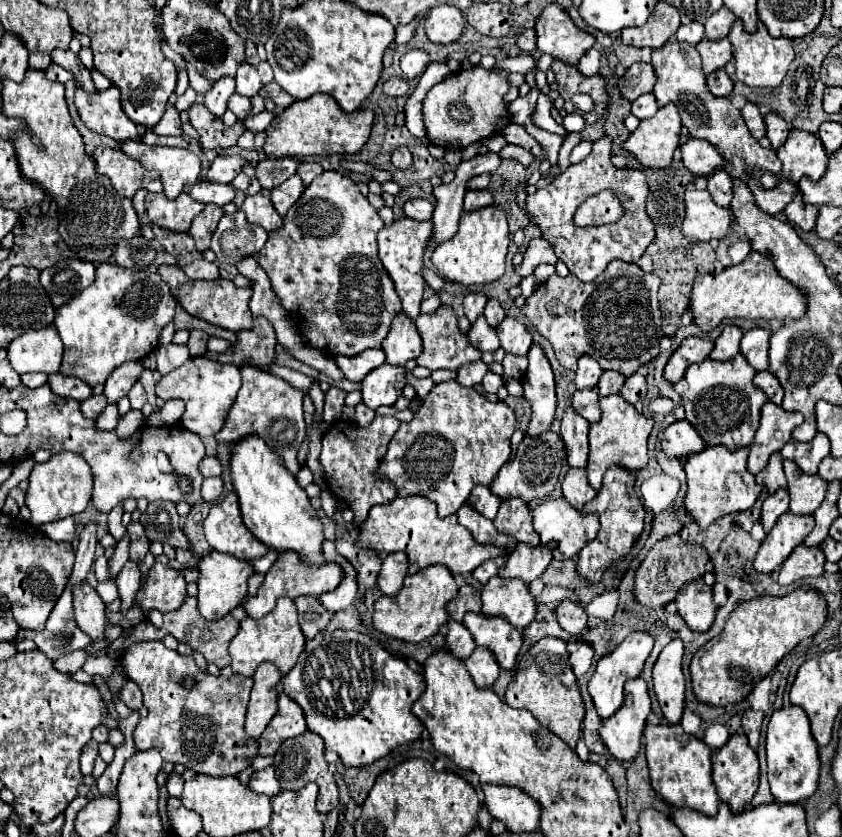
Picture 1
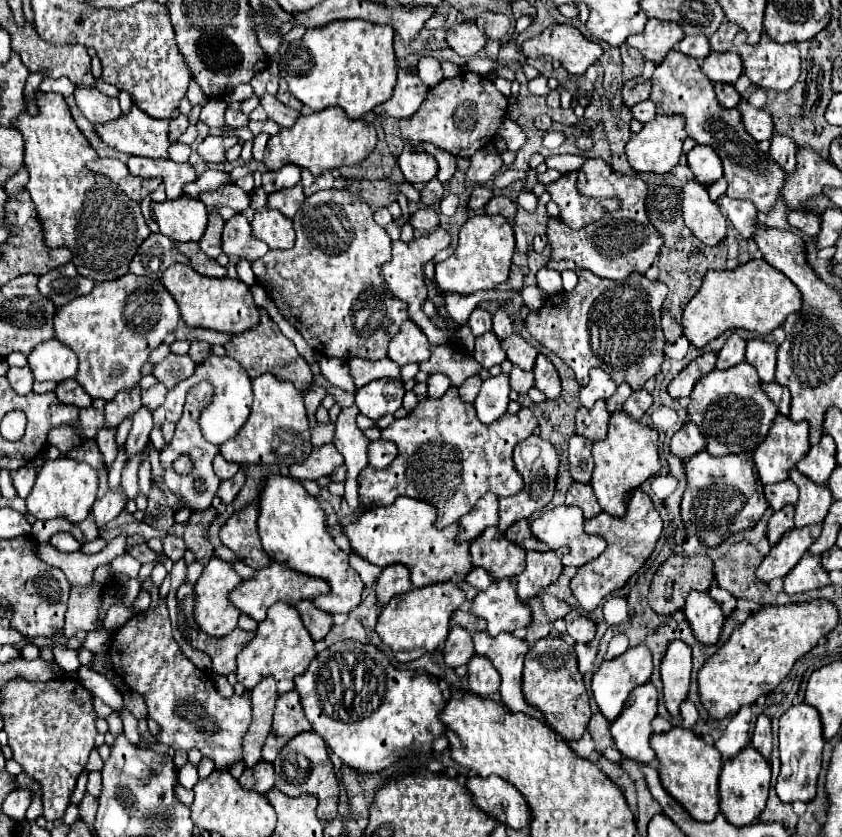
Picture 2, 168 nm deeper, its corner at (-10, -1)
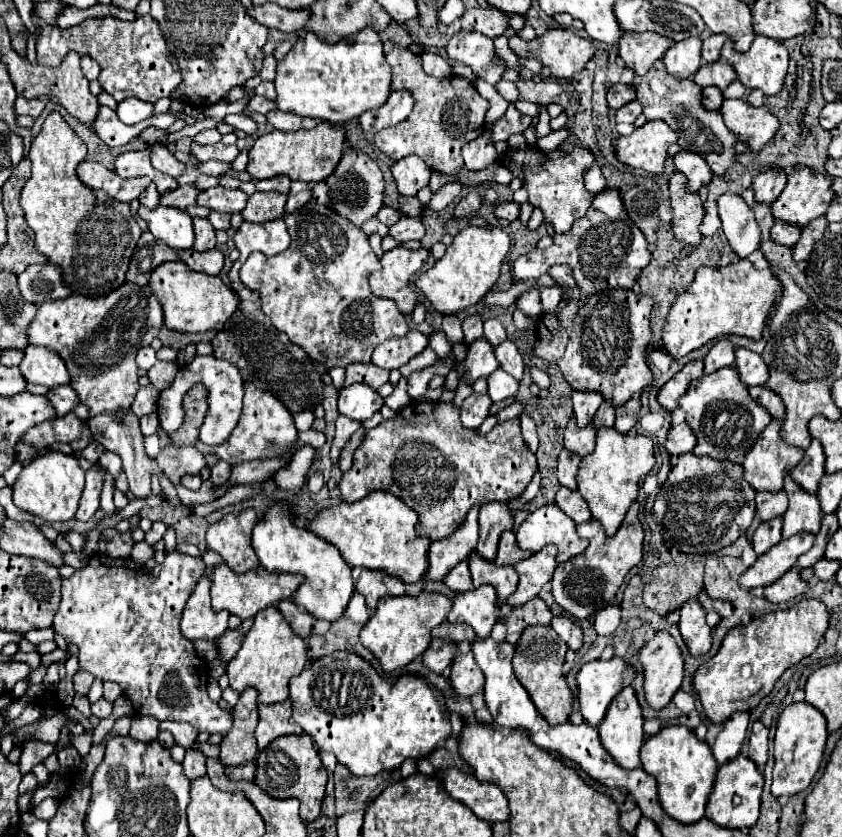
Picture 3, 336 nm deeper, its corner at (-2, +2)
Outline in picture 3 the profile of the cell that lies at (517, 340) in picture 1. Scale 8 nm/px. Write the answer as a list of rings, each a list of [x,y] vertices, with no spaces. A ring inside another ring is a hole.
[[[506,339],[504,343],[494,347],[494,353],[496,353],[496,359],[498,359],[500,367],[506,373],[510,373],[516,381],[520,381],[522,375],[524,375],[524,361],[522,361],[522,355],[520,355],[518,347],[514,345],[514,341]]]

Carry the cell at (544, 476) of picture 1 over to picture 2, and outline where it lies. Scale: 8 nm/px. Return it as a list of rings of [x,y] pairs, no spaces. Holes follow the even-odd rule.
[[[530,436],[526,440],[522,440],[516,450],[514,450],[514,462],[518,472],[524,478],[524,490],[520,494],[508,496],[508,498],[500,498],[498,502],[498,530],[500,534],[504,534],[514,522],[518,520],[528,520],[532,514],[540,512],[554,496],[554,484],[556,484],[556,476],[558,476],[558,454],[554,450],[554,446],[550,446],[550,442],[542,440],[540,436]]]

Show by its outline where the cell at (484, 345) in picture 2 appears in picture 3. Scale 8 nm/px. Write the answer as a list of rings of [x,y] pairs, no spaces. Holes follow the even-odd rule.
[[[484,337],[476,339],[468,347],[466,361],[458,365],[458,373],[466,373],[468,383],[474,383],[478,377],[488,377],[496,369],[498,369],[498,359],[494,355],[494,347]]]

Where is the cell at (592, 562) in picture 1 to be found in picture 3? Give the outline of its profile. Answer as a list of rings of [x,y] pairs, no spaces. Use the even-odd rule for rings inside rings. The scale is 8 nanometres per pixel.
[[[634,501],[630,505],[620,529],[612,537],[608,537],[604,533],[602,523],[598,523],[596,519],[590,519],[590,521],[578,525],[578,535],[588,539],[590,545],[580,557],[574,557],[574,559],[558,565],[556,571],[554,571],[554,577],[552,577],[554,601],[560,607],[564,607],[572,617],[586,619],[600,605],[612,603],[612,599],[616,597],[616,593],[618,593],[620,585],[624,583],[624,577],[628,575],[628,571],[634,565],[640,563],[640,559],[642,559],[642,541],[644,541],[646,531],[642,527],[638,515],[640,515],[640,505],[638,505],[638,501]]]

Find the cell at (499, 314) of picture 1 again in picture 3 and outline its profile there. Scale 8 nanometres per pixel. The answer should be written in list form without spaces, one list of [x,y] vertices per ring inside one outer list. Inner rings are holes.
[[[490,317],[490,319],[484,321],[484,337],[496,347],[506,339],[506,331],[504,331],[504,327],[502,327],[502,323],[498,319]]]

